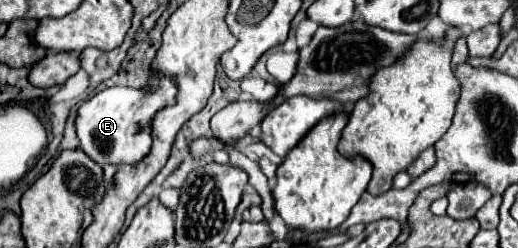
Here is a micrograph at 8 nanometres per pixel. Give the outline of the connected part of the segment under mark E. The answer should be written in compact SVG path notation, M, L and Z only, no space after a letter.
M172 77L160 79L156 89L128 89L110 87L90 101L82 103L76 117L76 133L80 149L98 165L136 165L152 147L152 119L168 105L176 103L178 85Z

